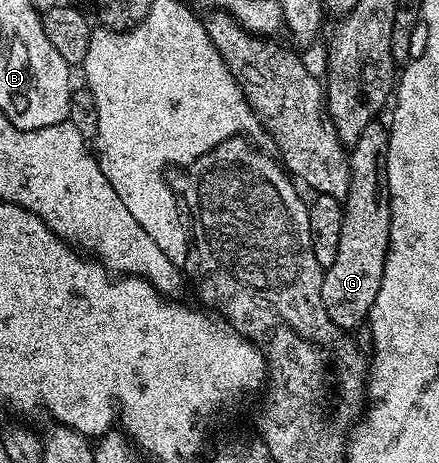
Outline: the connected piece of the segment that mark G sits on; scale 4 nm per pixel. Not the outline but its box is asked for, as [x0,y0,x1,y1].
[322,119,394,331]

